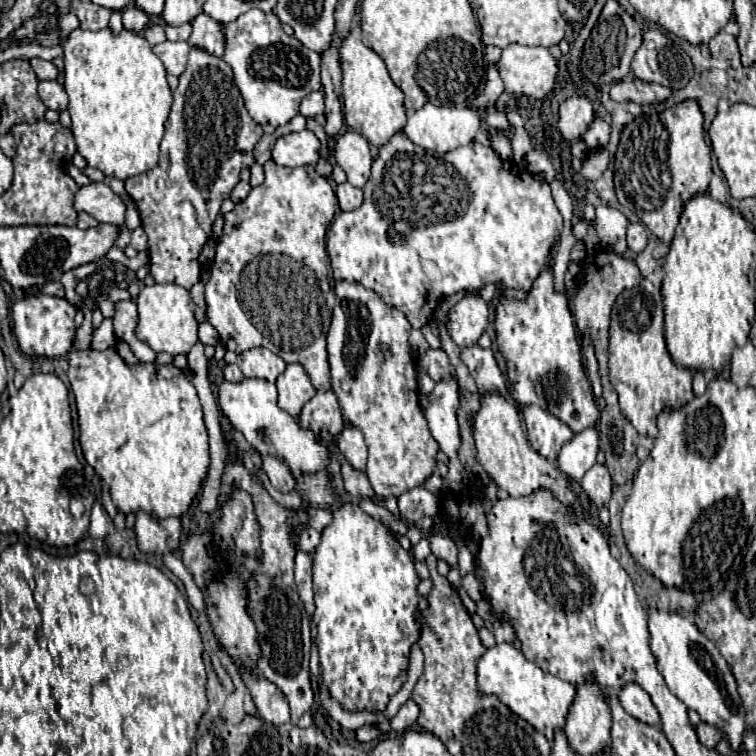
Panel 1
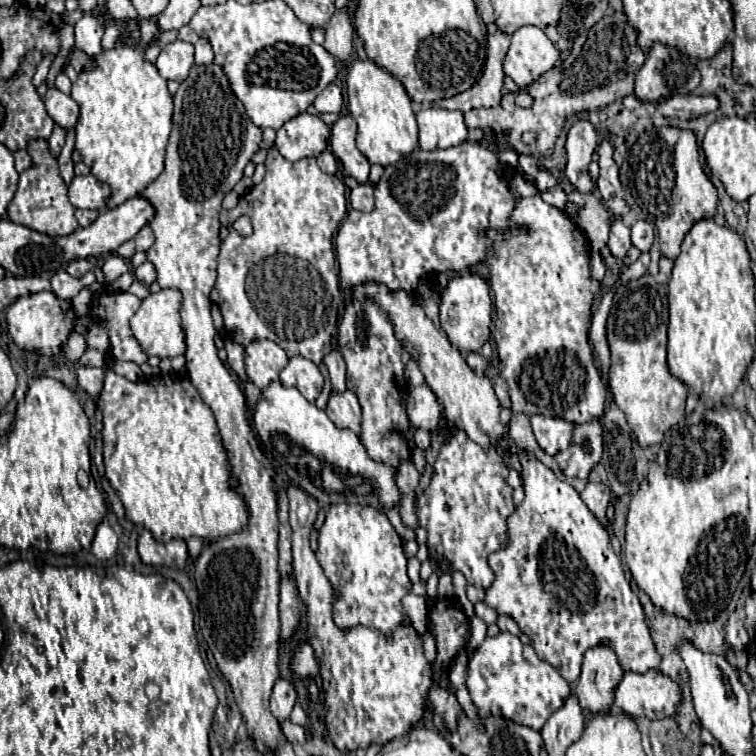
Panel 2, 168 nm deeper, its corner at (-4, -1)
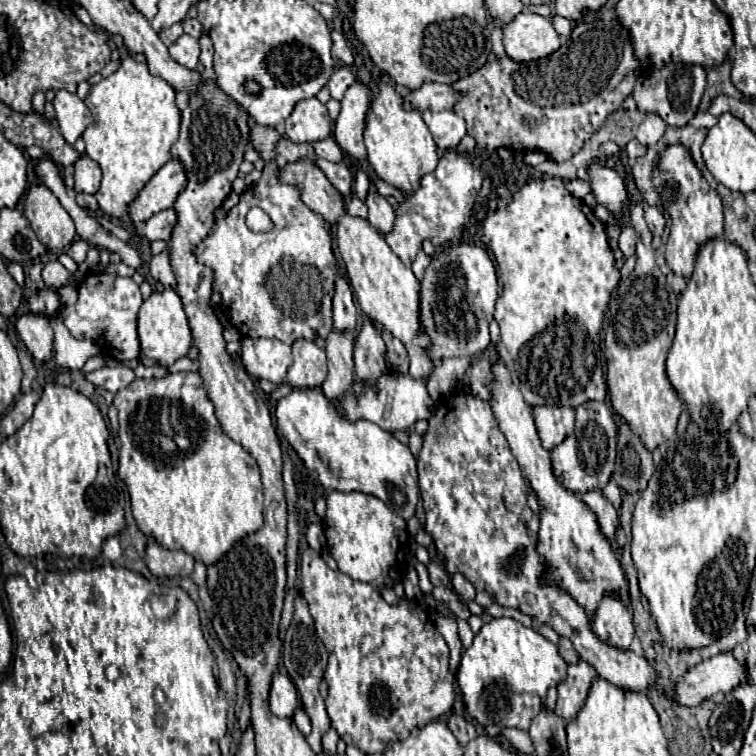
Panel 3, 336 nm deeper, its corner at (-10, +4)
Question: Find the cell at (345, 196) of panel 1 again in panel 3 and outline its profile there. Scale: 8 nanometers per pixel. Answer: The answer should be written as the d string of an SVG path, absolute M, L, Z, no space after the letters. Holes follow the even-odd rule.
M370 190L366 196L366 206L368 206L368 222L380 232L386 234L392 230L394 224L394 208L392 204L380 196L376 190Z

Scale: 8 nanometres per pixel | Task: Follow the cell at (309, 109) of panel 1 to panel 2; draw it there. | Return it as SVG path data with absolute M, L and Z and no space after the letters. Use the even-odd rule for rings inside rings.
M330 83L314 101L318 111L328 111L328 113L340 113L344 99L342 99L342 89L336 83Z

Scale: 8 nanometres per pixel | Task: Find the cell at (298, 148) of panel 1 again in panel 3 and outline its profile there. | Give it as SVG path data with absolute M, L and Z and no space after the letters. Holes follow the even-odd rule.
M316 98L300 100L296 104L292 116L286 120L284 136L292 140L294 144L302 142L318 142L332 134L332 120L328 116L328 110L324 104L320 104Z

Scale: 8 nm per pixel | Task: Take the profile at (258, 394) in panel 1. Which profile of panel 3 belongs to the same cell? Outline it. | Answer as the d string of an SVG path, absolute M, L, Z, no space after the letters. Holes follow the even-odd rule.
M292 388L288 396L278 400L274 416L278 434L288 440L304 466L316 474L324 490L372 494L396 516L404 520L414 516L418 504L416 460L392 432L368 420L348 420L322 392L308 388Z

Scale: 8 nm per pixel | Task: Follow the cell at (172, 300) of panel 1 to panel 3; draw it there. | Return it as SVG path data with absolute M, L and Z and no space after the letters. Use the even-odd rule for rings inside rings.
M172 288L162 292L152 292L148 300L144 300L138 312L138 336L140 336L140 350L146 358L158 360L162 366L174 364L178 358L186 356L192 346L192 336L188 328L188 320L182 308L182 300Z

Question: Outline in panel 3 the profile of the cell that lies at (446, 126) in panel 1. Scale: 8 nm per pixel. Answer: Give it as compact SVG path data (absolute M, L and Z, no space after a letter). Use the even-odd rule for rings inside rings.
M424 110L422 116L424 116L426 126L432 132L432 138L436 142L438 150L456 148L466 134L466 124L460 116L456 116L454 110L444 110L444 112Z

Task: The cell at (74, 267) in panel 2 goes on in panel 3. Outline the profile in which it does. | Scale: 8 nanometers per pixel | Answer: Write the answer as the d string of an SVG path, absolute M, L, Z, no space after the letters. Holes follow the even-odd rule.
M78 240L78 242L74 242L74 244L68 248L66 254L68 254L76 264L82 264L82 262L86 260L88 250L90 250L90 246L88 246L84 240Z

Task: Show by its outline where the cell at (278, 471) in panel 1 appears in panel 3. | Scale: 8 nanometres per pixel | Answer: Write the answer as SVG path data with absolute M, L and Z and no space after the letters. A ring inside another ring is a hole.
M308 546L300 550L300 580L300 594L306 598L316 624L316 634L328 650L324 680L328 682L330 692L326 710L332 728L348 746L356 746L366 754L384 752L392 738L406 736L416 726L422 728L452 708L456 676L448 670L448 646L432 624L424 604L402 598L398 606L390 606L370 584L356 582L348 574L330 570L322 556Z

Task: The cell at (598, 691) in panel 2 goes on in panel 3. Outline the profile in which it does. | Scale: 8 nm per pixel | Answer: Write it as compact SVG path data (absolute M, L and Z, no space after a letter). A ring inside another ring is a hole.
M606 596L594 616L592 632L606 644L612 644L618 650L628 650L634 638L630 608L622 600Z

